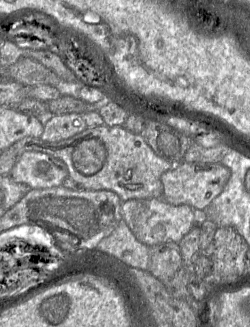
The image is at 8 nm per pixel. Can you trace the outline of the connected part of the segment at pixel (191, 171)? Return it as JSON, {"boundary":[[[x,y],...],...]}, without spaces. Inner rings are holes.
{"boundary":[[[181,161],[161,175],[162,199],[171,205],[206,209],[229,178],[229,168],[221,163]]]}

